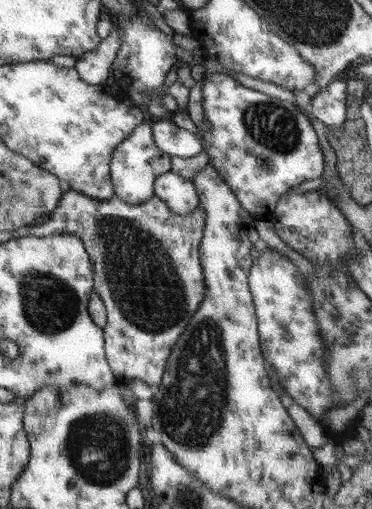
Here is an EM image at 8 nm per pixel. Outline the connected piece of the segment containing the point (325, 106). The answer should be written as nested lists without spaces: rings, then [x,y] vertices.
[[[337,79],[311,99],[311,115],[329,128],[344,128],[348,120],[347,82]]]

